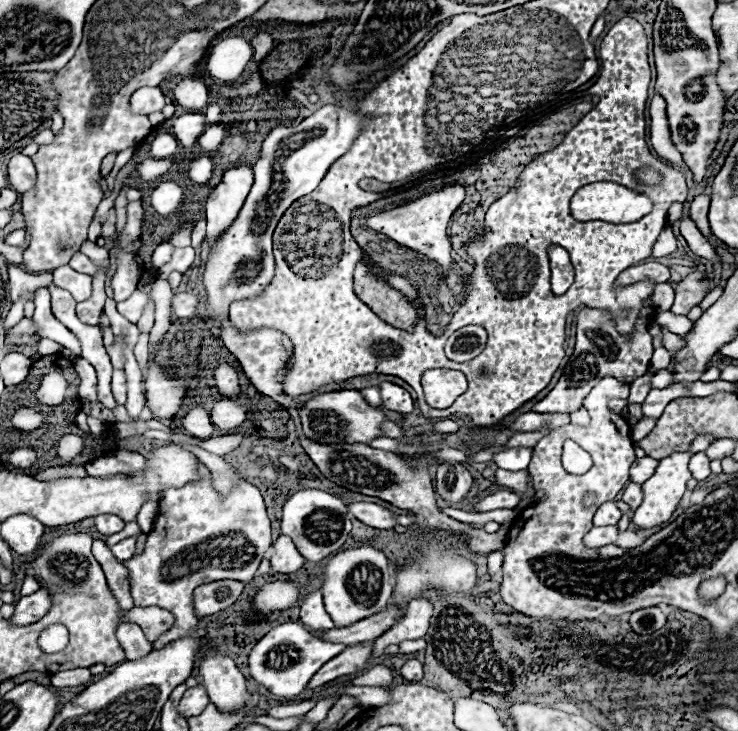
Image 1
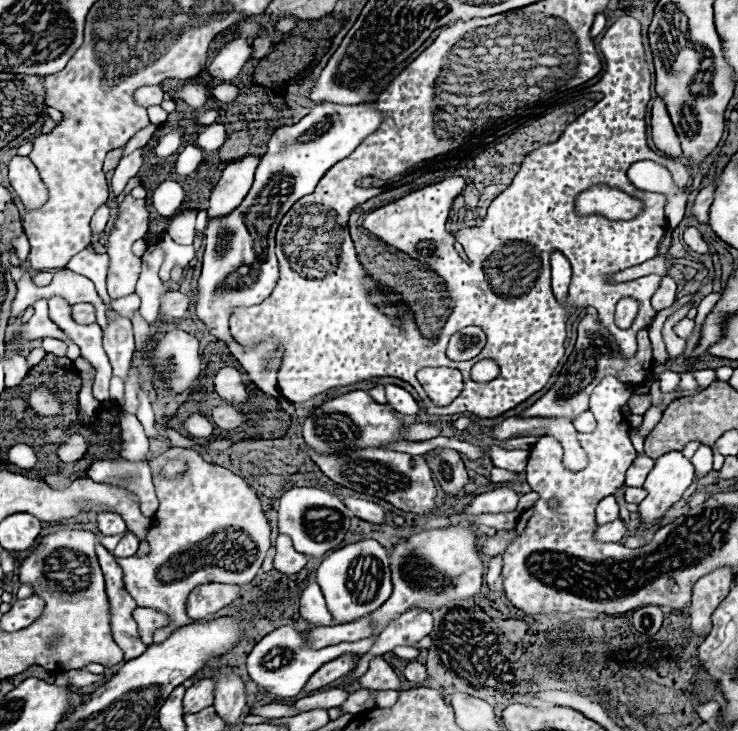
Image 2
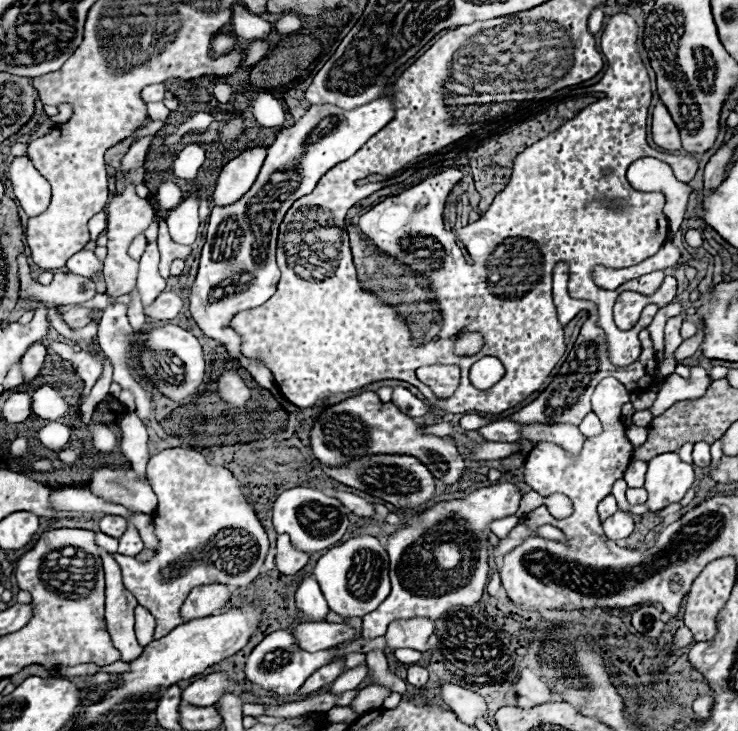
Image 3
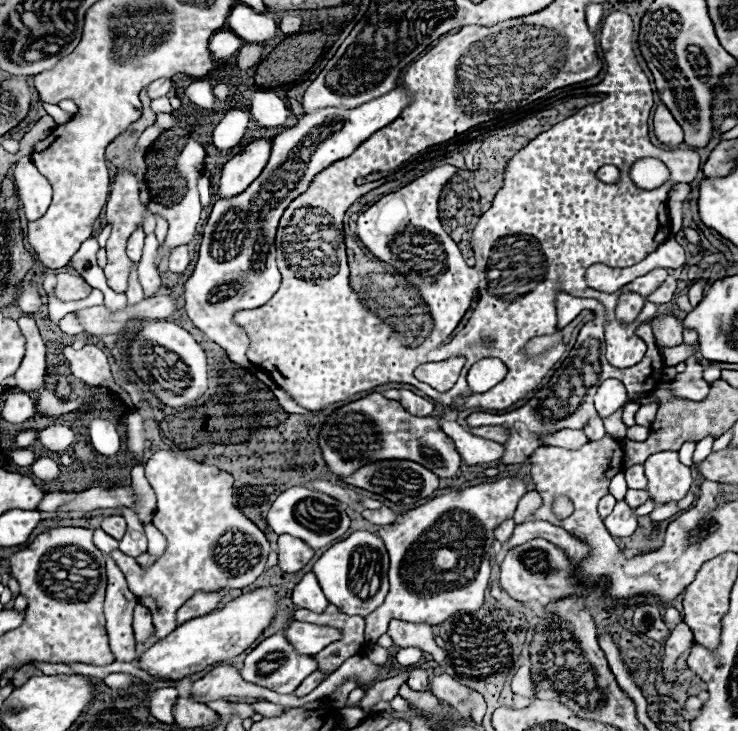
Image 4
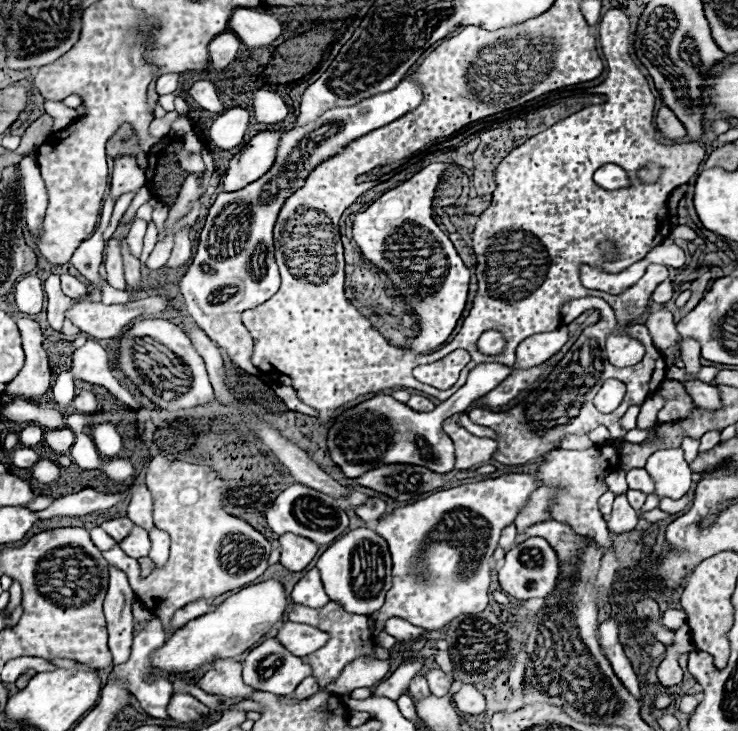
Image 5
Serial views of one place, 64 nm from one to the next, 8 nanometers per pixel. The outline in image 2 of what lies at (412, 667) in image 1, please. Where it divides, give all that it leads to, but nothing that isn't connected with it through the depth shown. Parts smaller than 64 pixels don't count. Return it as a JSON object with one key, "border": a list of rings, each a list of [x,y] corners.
{"border":[[[412,660],[412,662],[408,662],[408,666],[404,668],[404,676],[406,676],[406,680],[420,684],[420,682],[426,678],[426,668],[424,668],[420,662]]]}

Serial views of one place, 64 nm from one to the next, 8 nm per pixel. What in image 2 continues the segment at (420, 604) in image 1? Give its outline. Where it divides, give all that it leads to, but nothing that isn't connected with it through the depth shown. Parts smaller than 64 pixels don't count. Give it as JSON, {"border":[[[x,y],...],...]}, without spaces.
{"border":[[[410,608],[404,616],[398,616],[392,620],[380,636],[376,636],[376,644],[368,652],[368,662],[376,656],[382,656],[384,652],[390,652],[394,646],[412,646],[418,640],[422,640],[432,628],[432,616],[430,612],[424,612],[420,608]]]}

